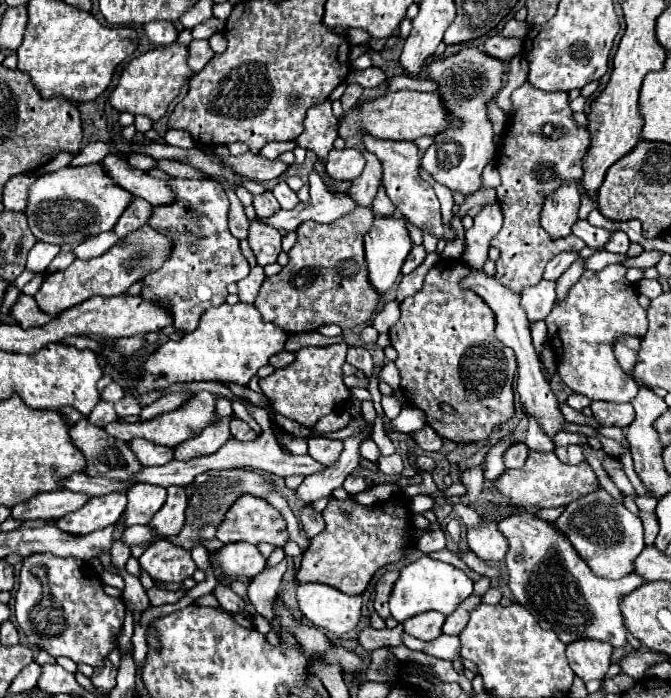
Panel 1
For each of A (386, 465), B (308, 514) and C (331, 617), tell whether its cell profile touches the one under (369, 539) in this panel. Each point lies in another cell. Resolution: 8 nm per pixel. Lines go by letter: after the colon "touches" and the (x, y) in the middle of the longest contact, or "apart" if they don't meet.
A: apart
B: touches (323, 529)
C: touches (330, 586)

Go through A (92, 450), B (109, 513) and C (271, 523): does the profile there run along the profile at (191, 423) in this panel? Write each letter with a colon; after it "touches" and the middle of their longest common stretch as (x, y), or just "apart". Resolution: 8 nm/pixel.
A: touches (114, 436)
B: apart
C: apart

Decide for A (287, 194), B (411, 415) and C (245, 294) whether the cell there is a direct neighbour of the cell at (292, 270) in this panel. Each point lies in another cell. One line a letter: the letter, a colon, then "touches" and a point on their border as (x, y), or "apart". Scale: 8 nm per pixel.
A: apart
B: apart
C: touches (259, 289)

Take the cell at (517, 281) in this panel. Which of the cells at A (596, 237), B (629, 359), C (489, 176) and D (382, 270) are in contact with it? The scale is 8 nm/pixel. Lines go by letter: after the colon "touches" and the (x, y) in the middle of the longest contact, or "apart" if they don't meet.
A: touches (580, 238)
B: apart
C: touches (499, 175)
D: apart

